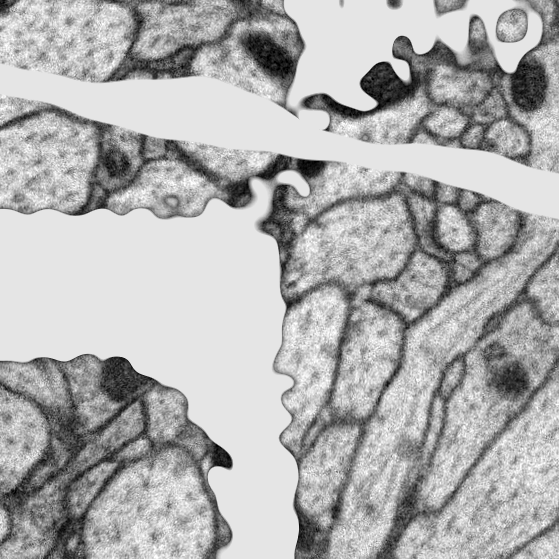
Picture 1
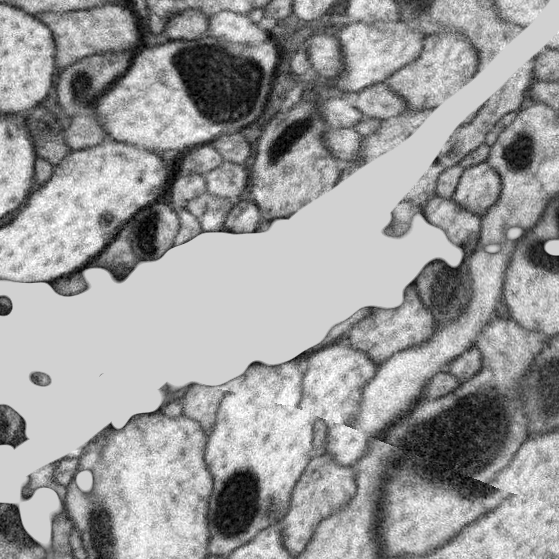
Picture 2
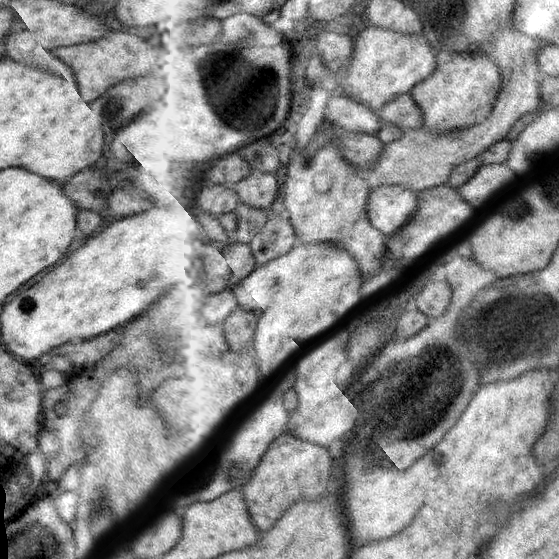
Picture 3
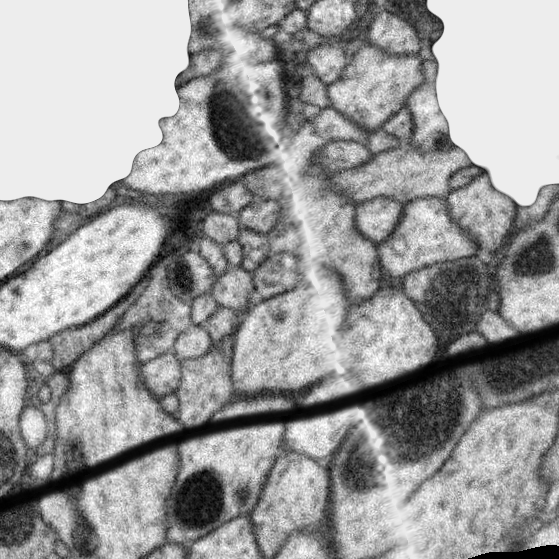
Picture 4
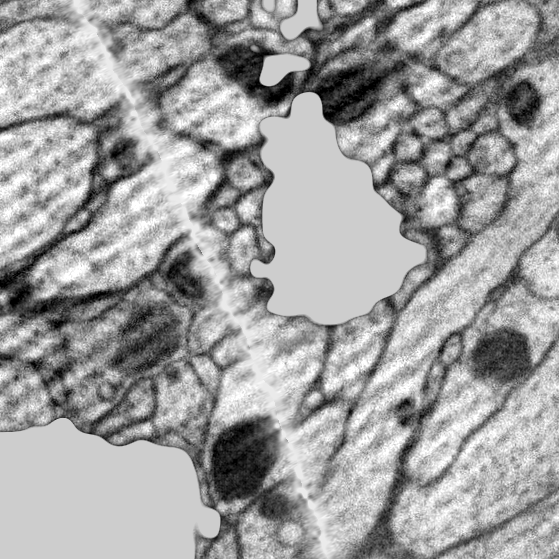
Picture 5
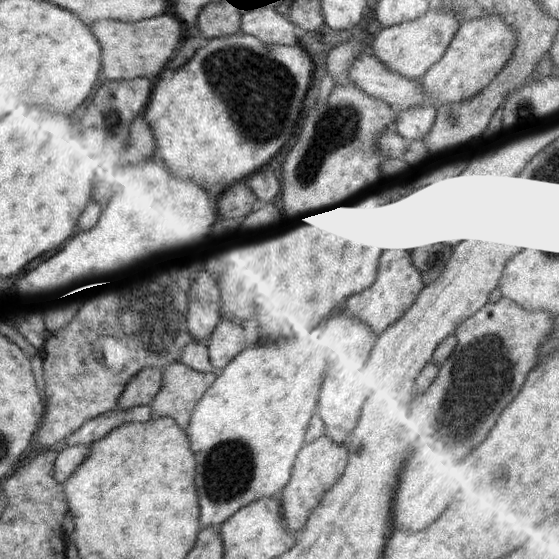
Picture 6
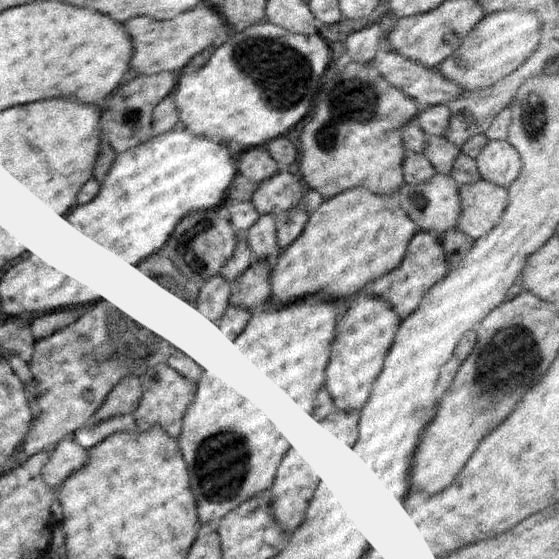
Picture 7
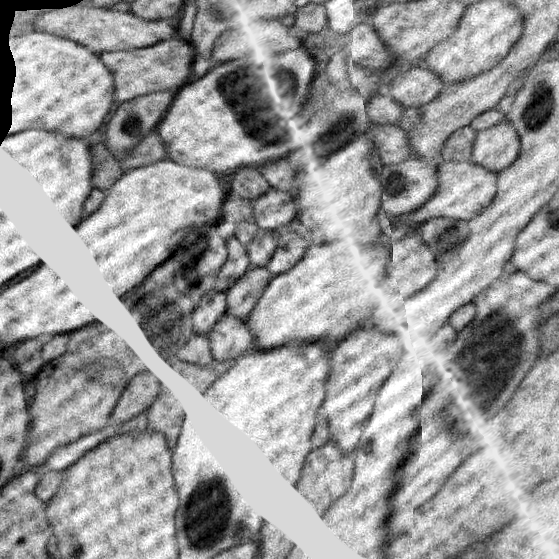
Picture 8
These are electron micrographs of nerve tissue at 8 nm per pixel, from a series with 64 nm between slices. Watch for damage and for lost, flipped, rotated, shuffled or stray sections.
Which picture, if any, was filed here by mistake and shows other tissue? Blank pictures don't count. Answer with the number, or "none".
none

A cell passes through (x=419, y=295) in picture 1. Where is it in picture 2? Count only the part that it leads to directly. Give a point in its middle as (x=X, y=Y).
(x=398, y=320)

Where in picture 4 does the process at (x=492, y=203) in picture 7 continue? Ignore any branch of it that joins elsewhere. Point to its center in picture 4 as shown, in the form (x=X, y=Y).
(x=427, y=233)

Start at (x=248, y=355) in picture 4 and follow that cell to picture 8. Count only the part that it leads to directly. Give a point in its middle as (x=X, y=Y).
(x=327, y=296)

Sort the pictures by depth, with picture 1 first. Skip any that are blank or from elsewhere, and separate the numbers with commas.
1, 5, 7, 6, 8, 2, 3, 4

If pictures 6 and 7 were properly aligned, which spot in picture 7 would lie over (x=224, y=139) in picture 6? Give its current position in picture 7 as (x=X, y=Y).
(x=241, y=111)

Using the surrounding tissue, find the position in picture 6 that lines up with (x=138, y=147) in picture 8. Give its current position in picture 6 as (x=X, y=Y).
(x=115, y=142)

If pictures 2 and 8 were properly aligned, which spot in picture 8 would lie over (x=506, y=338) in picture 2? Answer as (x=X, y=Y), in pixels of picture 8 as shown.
(x=505, y=287)

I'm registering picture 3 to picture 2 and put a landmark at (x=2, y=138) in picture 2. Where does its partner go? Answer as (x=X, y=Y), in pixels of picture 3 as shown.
(x=51, y=196)

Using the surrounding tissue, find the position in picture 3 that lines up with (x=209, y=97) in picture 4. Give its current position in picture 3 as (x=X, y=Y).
(x=201, y=69)

